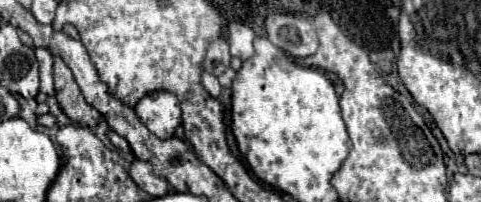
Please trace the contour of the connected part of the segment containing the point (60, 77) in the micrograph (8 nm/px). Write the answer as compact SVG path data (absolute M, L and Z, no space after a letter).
M58 56L54 57L54 86L56 100L68 118L80 126L96 128L102 114L94 106L88 106L70 68Z

